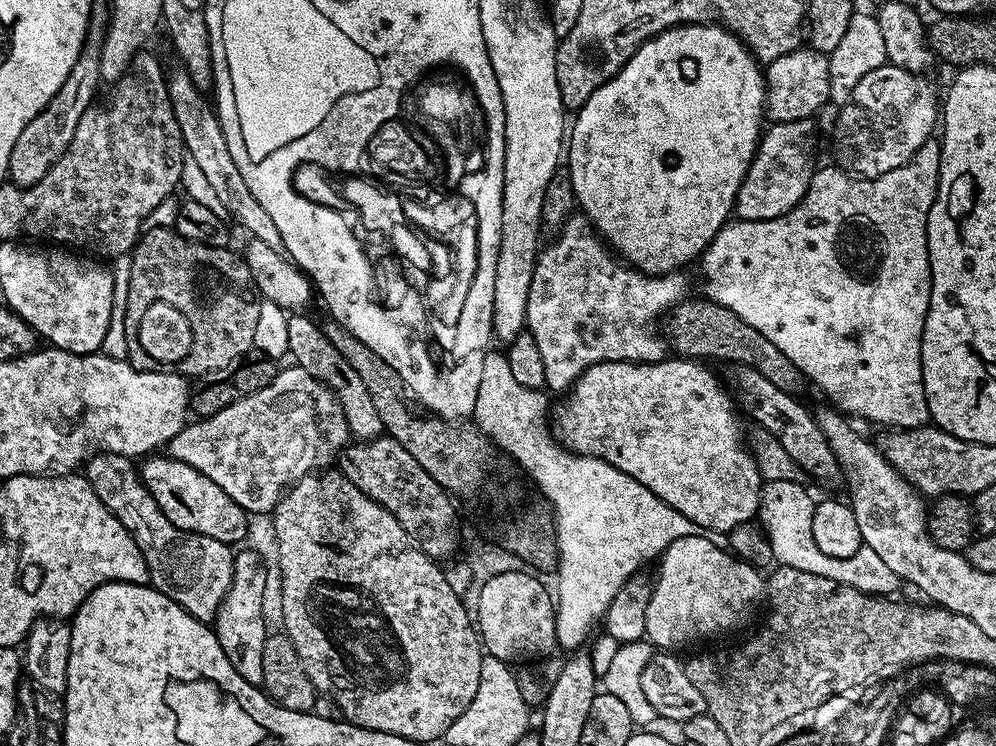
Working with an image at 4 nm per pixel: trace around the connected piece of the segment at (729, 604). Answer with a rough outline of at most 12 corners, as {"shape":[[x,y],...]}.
{"shape":[[711,535],[658,560],[644,635],[660,650],[742,627],[765,577]]}

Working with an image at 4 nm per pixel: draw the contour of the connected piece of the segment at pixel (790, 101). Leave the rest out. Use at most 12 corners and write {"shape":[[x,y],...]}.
{"shape":[[811,46],[766,65],[769,121],[829,103],[830,62]]}

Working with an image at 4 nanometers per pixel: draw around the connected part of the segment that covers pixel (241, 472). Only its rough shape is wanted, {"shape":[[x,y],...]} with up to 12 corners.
{"shape":[[306,369],[185,423],[166,452],[268,514],[349,440]]}

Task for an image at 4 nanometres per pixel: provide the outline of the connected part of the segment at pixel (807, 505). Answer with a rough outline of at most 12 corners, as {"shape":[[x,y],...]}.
{"shape":[[768,482],[759,519],[777,565],[892,594],[902,581],[878,554],[830,558],[814,542],[804,488]]}

